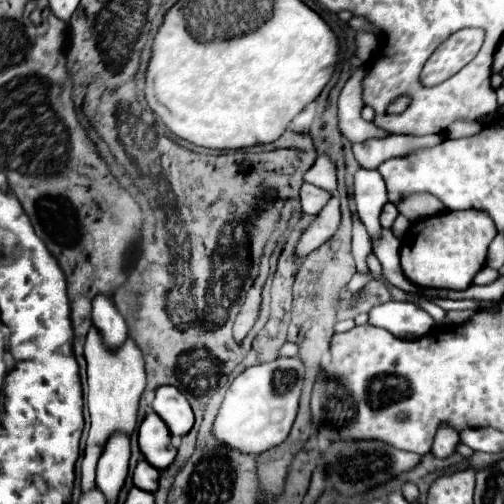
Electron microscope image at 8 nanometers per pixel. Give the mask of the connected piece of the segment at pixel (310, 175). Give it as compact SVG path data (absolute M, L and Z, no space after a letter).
M319 154L317 160L313 162L313 166L305 172L303 176L305 182L317 186L317 188L323 188L331 194L335 194L337 190L337 178L335 178L335 166L333 162L327 158L327 154Z

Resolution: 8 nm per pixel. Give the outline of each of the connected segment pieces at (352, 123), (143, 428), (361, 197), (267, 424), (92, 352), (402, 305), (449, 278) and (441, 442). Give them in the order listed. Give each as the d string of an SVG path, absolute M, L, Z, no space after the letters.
M357 68L355 74L347 80L347 84L343 86L341 94L339 94L339 130L343 136L349 138L349 142L363 142L367 138L379 136L383 138L383 134L389 134L381 128L377 128L373 122L367 122L361 118L361 108L363 108L363 90L359 90L359 78L363 78L363 70L365 68Z
M149 412L139 426L139 446L147 462L159 470L167 468L177 454L177 450L171 446L171 434L165 422L155 412Z
M359 168L355 172L353 196L357 200L359 216L365 222L365 226L371 234L371 240L375 240L381 230L381 226L379 226L381 208L387 204L387 188L385 188L381 174L377 170Z
M277 358L273 362L245 368L229 386L211 434L219 444L225 444L241 454L259 456L279 446L291 432L297 416L299 394L303 384L305 366L299 358Z
M91 326L85 342L85 358L87 358L87 382L89 382L89 392L87 392L87 408L91 416L91 428L87 436L87 446L83 454L83 464L81 464L81 488L87 492L91 486L95 486L95 468L97 460L103 452L107 434L113 434L115 430L123 430L131 434L137 424L137 406L139 398L145 388L145 360L143 352L135 344L133 338L127 338L121 346L115 350L107 348L99 336L99 330Z
M387 302L369 312L369 322L389 330L397 338L413 340L431 332L435 320L417 304L411 302Z
M461 210L461 212L447 212L439 216L431 216L419 220L409 226L405 238L401 240L401 270L405 278L423 288L447 288L447 290L467 290L471 286L473 276L483 268L487 260L487 248L495 238L497 230L491 218L479 210Z
M441 424L437 428L437 434L435 434L435 442L433 442L433 454L437 458L447 458L451 454L455 454L455 446L459 442L459 434L453 426L449 424Z

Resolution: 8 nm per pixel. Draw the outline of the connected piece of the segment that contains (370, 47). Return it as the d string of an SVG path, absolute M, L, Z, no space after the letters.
M357 30L357 34L355 34L355 44L357 44L357 50L355 50L357 58L359 58L361 62L369 62L371 54L377 50L379 40L377 40L377 36L373 36L371 32L361 32L361 30Z

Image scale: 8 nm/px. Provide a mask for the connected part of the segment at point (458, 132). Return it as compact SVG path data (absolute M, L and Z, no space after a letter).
M457 120L453 122L453 126L447 128L447 136L449 138L465 138L465 136L473 136L481 130L479 122L471 122L471 120Z

